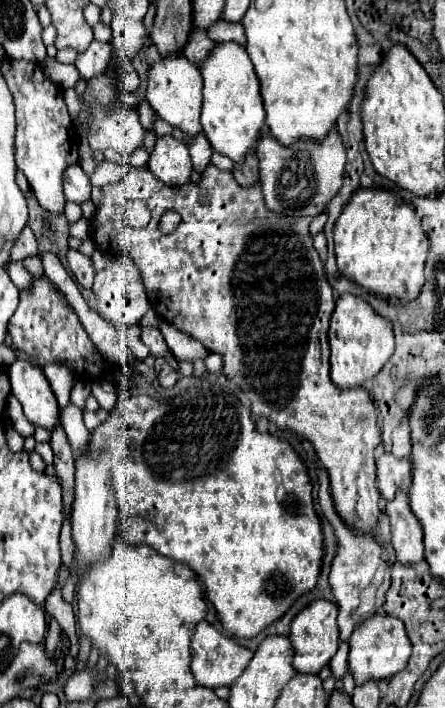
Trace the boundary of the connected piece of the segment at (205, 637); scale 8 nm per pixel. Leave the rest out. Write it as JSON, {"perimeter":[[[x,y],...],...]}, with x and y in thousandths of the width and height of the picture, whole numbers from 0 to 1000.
{"perimeter":[[[447,879],[438,884],[438,895],[429,904],[429,949],[438,955],[438,960],[465,972],[488,972],[488,969],[515,969],[524,966],[524,960],[533,960],[533,955],[542,955],[542,949],[555,944],[560,932],[569,929],[569,921],[555,915],[542,915],[533,907],[524,907],[519,901],[492,895],[470,879]]]}

